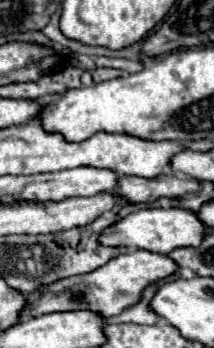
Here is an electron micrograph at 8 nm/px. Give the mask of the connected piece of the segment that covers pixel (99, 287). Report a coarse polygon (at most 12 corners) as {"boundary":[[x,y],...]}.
{"boundary":[[136,249],[96,273],[40,289],[22,315],[120,315],[174,275],[168,255]]}

